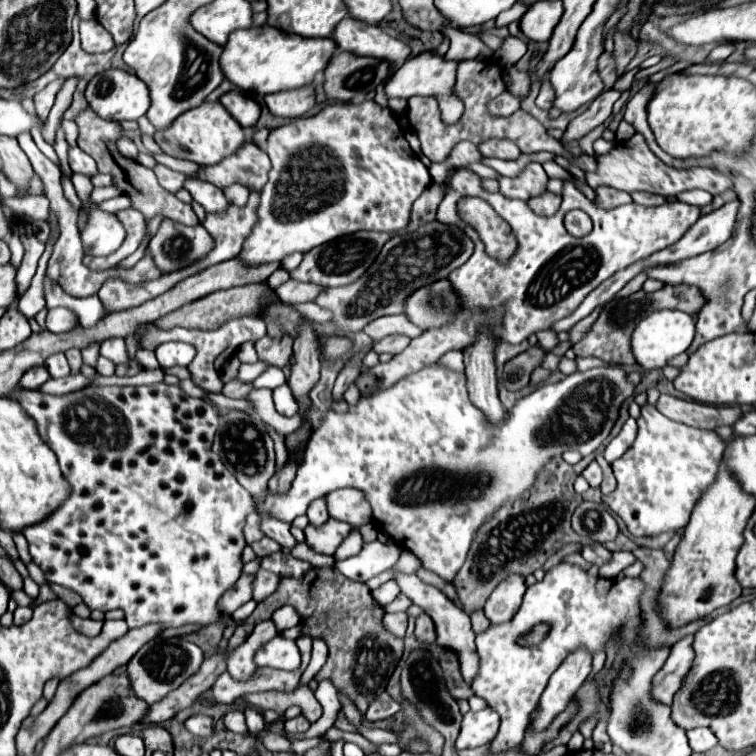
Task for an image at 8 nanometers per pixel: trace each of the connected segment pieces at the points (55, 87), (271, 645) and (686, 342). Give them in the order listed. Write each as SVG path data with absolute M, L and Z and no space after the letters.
M54 80L54 82L50 82L44 90L40 90L40 92L34 96L36 114L38 114L42 120L48 118L48 112L50 112L50 108L52 108L54 98L56 98L58 90L62 88L62 84L64 84L64 80Z
M278 634L276 638L272 638L268 644L264 644L256 652L254 660L258 666L270 666L270 668L278 668L278 670L294 670L300 666L300 650L294 640L280 638L280 634Z
M658 310L650 316L642 318L632 332L630 346L636 348L636 364L650 370L650 368L664 368L670 358L688 350L694 338L694 320L686 312L680 310Z

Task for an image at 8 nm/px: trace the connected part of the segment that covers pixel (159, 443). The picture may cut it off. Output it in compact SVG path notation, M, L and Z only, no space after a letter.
M164 382L152 384L152 386L124 386L124 388L120 386L90 388L88 386L88 388L70 392L66 396L48 396L36 390L14 390L14 396L18 396L20 406L36 420L42 440L54 450L66 480L74 488L72 496L48 520L24 530L24 536L30 544L32 560L44 570L46 580L78 592L90 610L102 610L102 612L108 612L114 608L124 610L124 616L130 628L138 628L144 624L158 624L164 630L180 628L186 624L198 624L206 628L210 624L220 622L224 614L218 606L218 600L228 590L228 586L232 586L242 574L242 566L244 566L242 550L246 546L242 526L246 522L246 516L254 512L254 502L250 494L238 484L234 474L226 470L218 454L214 454L212 450L212 440L218 428L216 410L210 404L206 404L202 398L188 396L182 388L168 386Z

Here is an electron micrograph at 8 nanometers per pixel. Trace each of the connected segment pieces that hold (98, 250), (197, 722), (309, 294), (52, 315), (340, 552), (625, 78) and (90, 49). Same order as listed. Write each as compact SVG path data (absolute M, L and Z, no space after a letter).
M90 204L86 208L88 220L80 232L82 246L86 254L92 256L108 256L124 242L124 228L118 218L110 212L100 210L98 204Z
M196 714L196 716L190 716L184 726L194 734L194 736L200 736L200 738L208 738L212 734L212 718L210 716L204 716L204 714Z
M288 280L288 282L282 284L280 288L276 288L276 294L278 294L284 302L300 304L300 302L314 302L314 298L318 298L318 294L322 294L322 290L326 290L326 288L324 288L324 286L318 286L318 284Z
M50 308L48 310L48 318L46 318L46 326L50 332L54 334L62 334L62 332L68 332L72 328L76 328L80 324L78 316L68 310L68 308Z
M354 528L354 530L348 534L348 538L340 544L340 548L336 550L336 560L344 560L344 558L348 558L348 556L354 556L356 552L362 550L362 544L364 544L362 534L358 532L358 528Z
M636 67L628 72L626 72L623 76L618 77L613 88L619 90L621 92L627 90L632 82L634 81L635 75L640 71L639 67Z
M94 18L80 22L80 36L82 36L82 48L88 54L108 52L108 50L112 50L116 46L112 34Z

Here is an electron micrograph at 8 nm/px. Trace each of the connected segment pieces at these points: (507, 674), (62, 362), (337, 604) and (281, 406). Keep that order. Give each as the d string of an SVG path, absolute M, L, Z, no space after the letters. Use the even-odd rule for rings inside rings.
M560 562L546 572L544 580L530 586L524 594L520 610L510 622L500 626L488 626L484 632L476 634L480 672L472 684L478 698L498 712L500 732L490 744L490 754L502 754L516 748L522 742L530 710L536 708L540 694L544 692L548 678L562 664L562 660L578 646L588 646L592 652L604 648L612 638L614 630L622 624L618 646L628 650L636 642L636 628L640 624L638 594L642 592L642 582L638 578L606 580L600 576L590 576L586 570ZM538 622L550 622L552 630L540 646L522 648L516 644L518 636L528 632Z
M60 352L60 354L54 354L50 356L46 362L44 362L46 370L50 370L50 378L64 378L70 374L70 366L66 362L66 356Z
M334 566L310 568L302 578L282 578L278 590L266 600L258 602L258 608L244 620L244 624L258 624L268 620L274 610L290 604L302 624L302 636L320 638L328 646L326 664L314 676L314 680L330 680L340 694L348 696L360 716L368 710L370 702L386 690L386 684L404 654L404 640L394 638L382 626L384 608L372 598L366 584L350 582L342 578Z
M286 384L274 390L274 406L276 406L276 412L282 416L294 416L298 412L298 404Z

